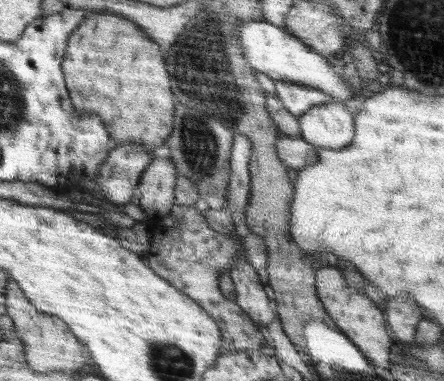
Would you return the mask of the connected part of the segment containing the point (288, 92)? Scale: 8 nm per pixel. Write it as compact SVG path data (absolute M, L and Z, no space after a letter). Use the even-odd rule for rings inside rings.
M275 80L275 87L276 96L283 102L285 108L298 118L313 107L325 105L332 98L327 92L317 87L307 87L303 83Z

